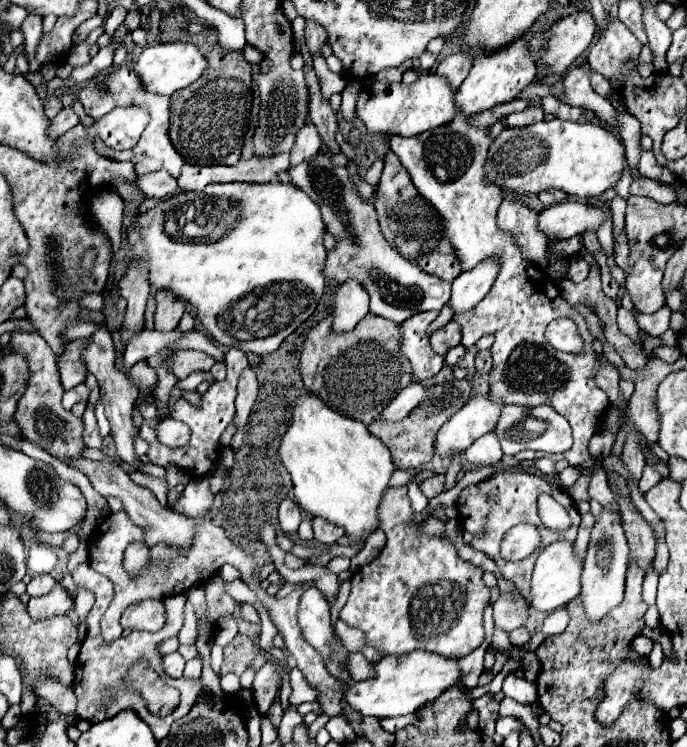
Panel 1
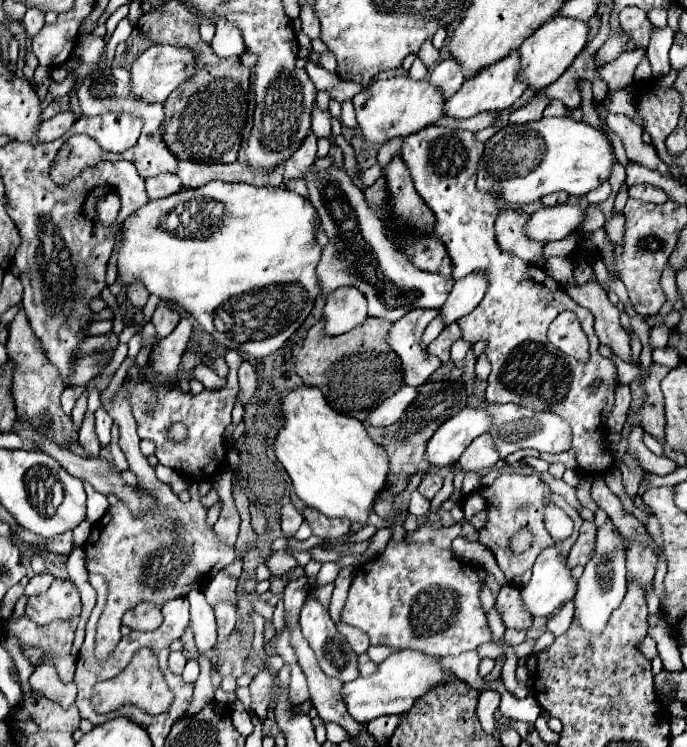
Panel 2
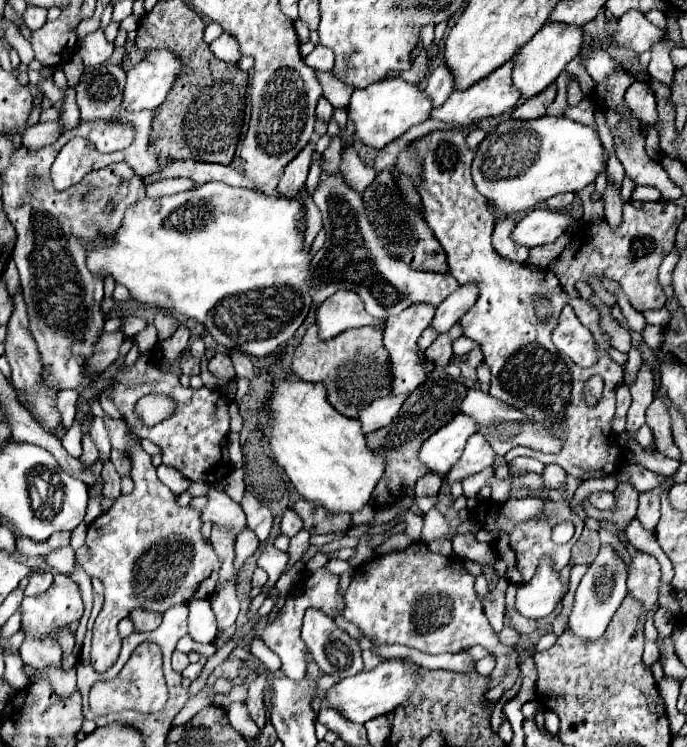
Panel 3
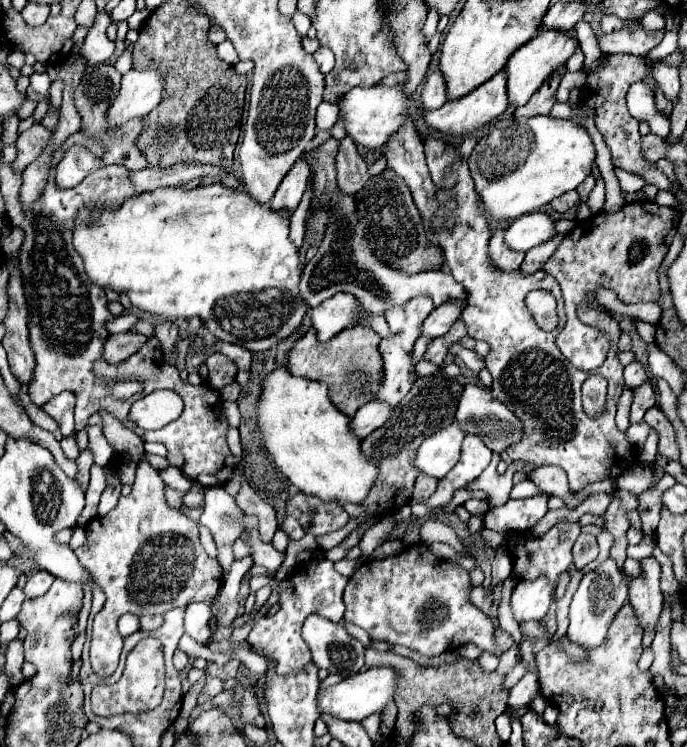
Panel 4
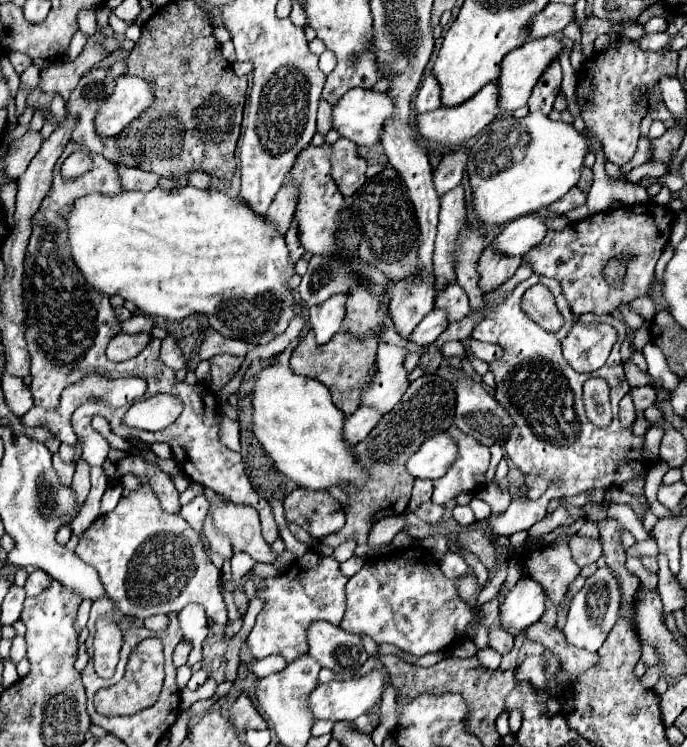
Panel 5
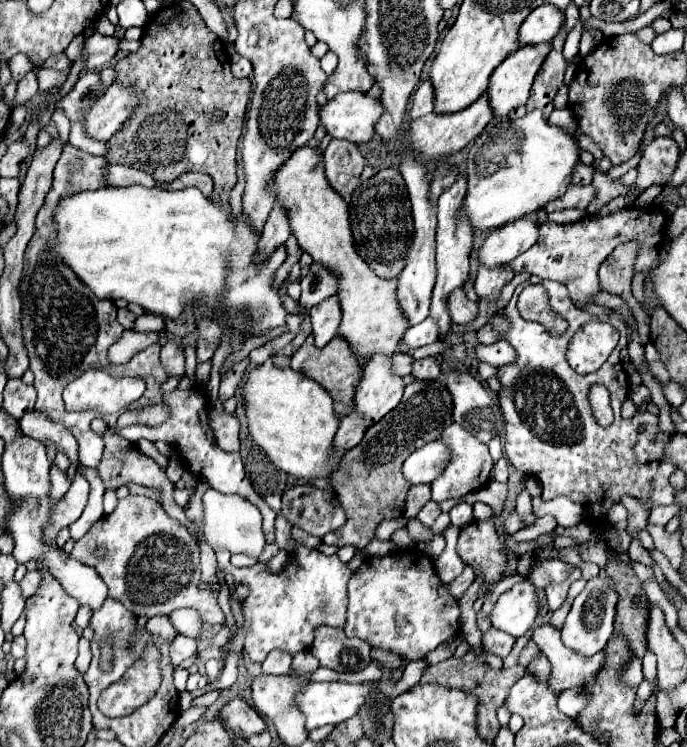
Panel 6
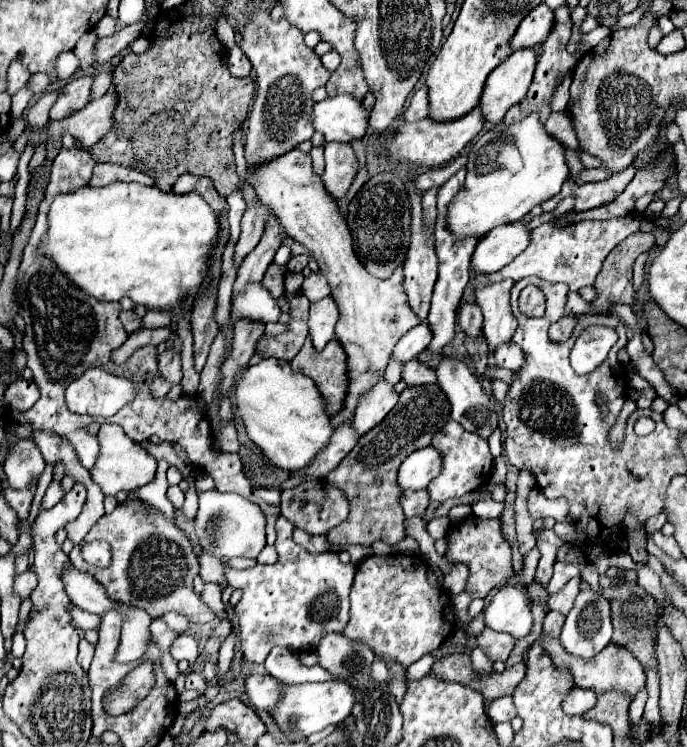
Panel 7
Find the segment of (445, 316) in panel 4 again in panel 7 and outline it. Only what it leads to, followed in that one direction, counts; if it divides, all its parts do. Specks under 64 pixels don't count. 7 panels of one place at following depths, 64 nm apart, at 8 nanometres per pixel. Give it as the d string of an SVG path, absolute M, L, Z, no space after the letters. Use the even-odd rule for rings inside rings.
M422 322L398 340L398 344L394 346L390 358L404 364L404 362L416 358L420 352L424 352L430 340L432 340L432 332L428 330L428 324Z

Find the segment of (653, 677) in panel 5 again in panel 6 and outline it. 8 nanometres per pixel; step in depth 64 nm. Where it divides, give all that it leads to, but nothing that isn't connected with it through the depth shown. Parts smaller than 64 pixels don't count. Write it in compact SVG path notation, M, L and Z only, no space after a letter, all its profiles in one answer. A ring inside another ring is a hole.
M644 680L640 686L638 686L638 692L636 692L636 700L634 700L634 712L638 714L642 710L642 706L646 704L646 700L650 698L652 694L652 684L648 680Z

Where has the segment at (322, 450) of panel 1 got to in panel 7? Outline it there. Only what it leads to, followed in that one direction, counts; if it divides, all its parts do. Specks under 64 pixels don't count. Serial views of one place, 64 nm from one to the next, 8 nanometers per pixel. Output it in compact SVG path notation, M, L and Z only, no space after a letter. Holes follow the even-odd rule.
M264 358L258 364L248 366L236 380L234 402L248 438L274 466L288 472L306 468L334 432L330 416L324 412L324 398L314 382L278 358Z

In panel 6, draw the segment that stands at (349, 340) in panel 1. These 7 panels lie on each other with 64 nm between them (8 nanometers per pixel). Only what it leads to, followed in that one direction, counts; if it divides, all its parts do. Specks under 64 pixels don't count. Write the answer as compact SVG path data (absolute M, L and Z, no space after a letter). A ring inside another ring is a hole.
M308 336L306 342L298 348L298 352L292 356L292 368L296 372L306 374L308 378L316 380L334 400L334 412L338 418L344 418L352 412L354 408L354 392L356 386L360 382L360 364L352 352L352 348L348 346L348 342L342 336L334 336L334 340L330 340L324 348L316 348L314 346L314 338Z

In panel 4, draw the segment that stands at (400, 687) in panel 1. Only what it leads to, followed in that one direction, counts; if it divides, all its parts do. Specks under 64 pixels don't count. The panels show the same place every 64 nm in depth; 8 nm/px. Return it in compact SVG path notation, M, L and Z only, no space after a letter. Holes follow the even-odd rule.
M386 666L370 668L366 672L352 674L350 678L344 678L342 682L338 682L330 688L320 690L318 692L318 710L320 710L320 714L330 714L330 716L340 718L340 720L360 722L366 716L384 710L388 700L394 698L396 686L398 686L398 674L392 668L386 668Z

